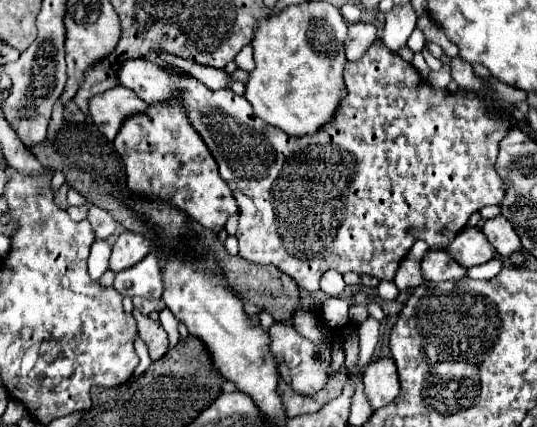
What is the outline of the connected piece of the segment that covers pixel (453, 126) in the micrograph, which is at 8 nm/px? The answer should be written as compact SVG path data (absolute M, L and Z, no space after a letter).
M382 39L374 41L374 45L370 45L370 49L358 61L346 65L346 69L344 69L346 95L342 97L342 105L338 107L338 113L334 113L334 121L328 121L318 133L312 133L306 137L290 137L284 131L258 119L252 111L252 105L248 103L248 99L244 95L236 95L230 89L210 91L198 79L184 75L184 73L168 71L146 59L126 61L118 71L118 79L120 79L120 85L136 91L136 95L150 105L166 103L170 99L182 101L190 125L194 125L194 129L202 135L202 141L206 143L206 147L210 149L210 153L214 155L214 159L218 163L220 177L230 185L230 191L234 193L234 199L238 201L240 219L238 219L236 239L240 243L240 257L244 257L246 261L252 261L252 263L276 265L280 271L284 271L288 277L292 277L308 293L316 293L320 289L320 277L328 269L336 269L340 273L348 273L348 271L354 271L360 275L366 273L380 281L394 281L394 275L396 275L402 259L408 255L408 251L416 239L426 241L428 249L432 249L432 251L444 251L446 245L450 245L450 241L458 235L458 231L462 231L466 227L472 213L480 211L486 205L500 205L502 197L506 195L506 185L504 185L502 177L496 173L494 163L496 163L500 139L506 137L506 133L512 129L508 115L498 113L498 109L494 109L494 105L490 105L490 101L486 101L486 97L478 97L478 93L464 93L464 91L450 93L448 89L434 89L428 83L428 79L424 79L414 69L412 63L404 61L396 53L390 53L390 49L386 49L386 45L382 45Z

